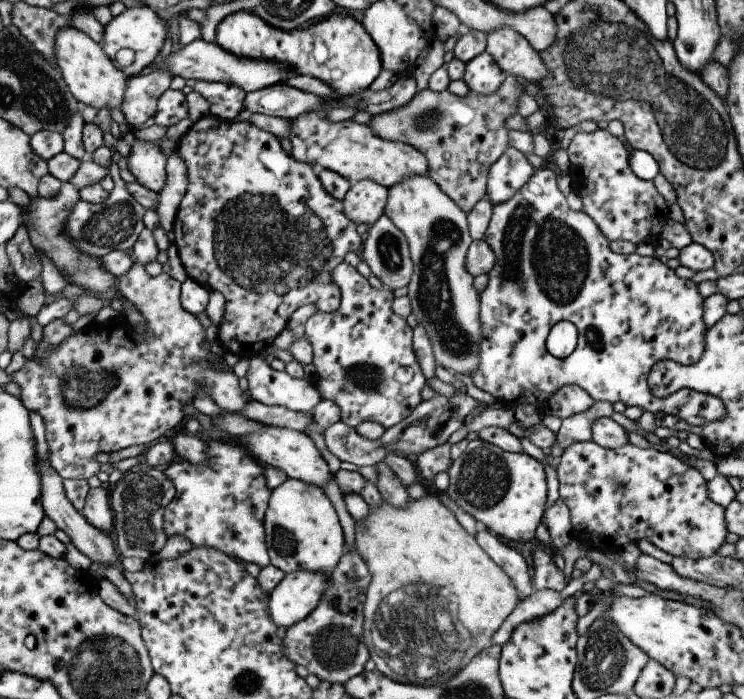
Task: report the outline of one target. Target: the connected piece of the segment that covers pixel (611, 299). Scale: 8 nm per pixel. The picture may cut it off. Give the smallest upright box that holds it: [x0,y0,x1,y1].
[470,167,727,427]

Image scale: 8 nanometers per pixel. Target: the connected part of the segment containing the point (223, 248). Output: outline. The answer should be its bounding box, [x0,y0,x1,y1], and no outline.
[172,114,364,358]

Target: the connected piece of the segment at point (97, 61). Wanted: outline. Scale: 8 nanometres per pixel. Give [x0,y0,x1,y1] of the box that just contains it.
[53,24,127,109]

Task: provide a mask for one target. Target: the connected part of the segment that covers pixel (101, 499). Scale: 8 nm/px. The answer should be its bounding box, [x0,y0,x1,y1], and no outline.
[82,486,113,534]

